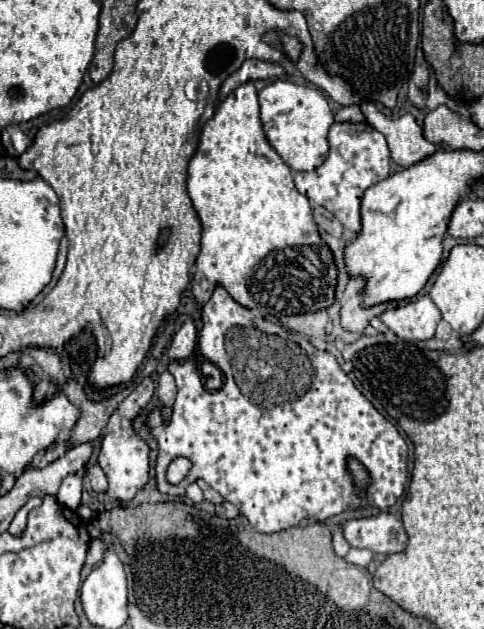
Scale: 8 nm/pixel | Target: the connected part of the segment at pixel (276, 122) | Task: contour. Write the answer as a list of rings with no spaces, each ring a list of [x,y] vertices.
[[[278,79],[260,91],[260,119],[270,145],[290,169],[312,171],[328,157],[326,137],[330,125],[334,123],[334,115],[324,91]]]

